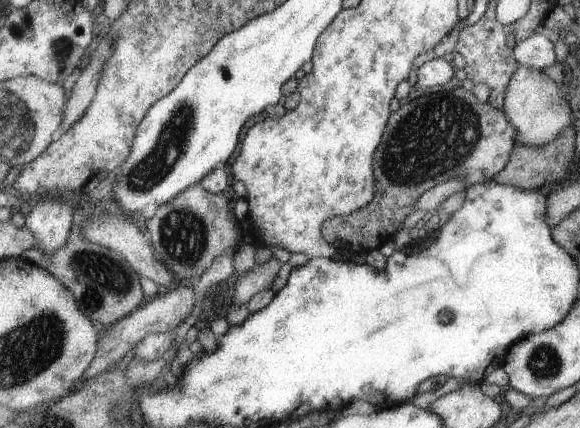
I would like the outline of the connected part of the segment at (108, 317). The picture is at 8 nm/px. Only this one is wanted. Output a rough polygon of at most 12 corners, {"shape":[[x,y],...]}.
{"shape":[[70,232],[28,249],[105,329],[140,302],[139,273],[117,252]]}

